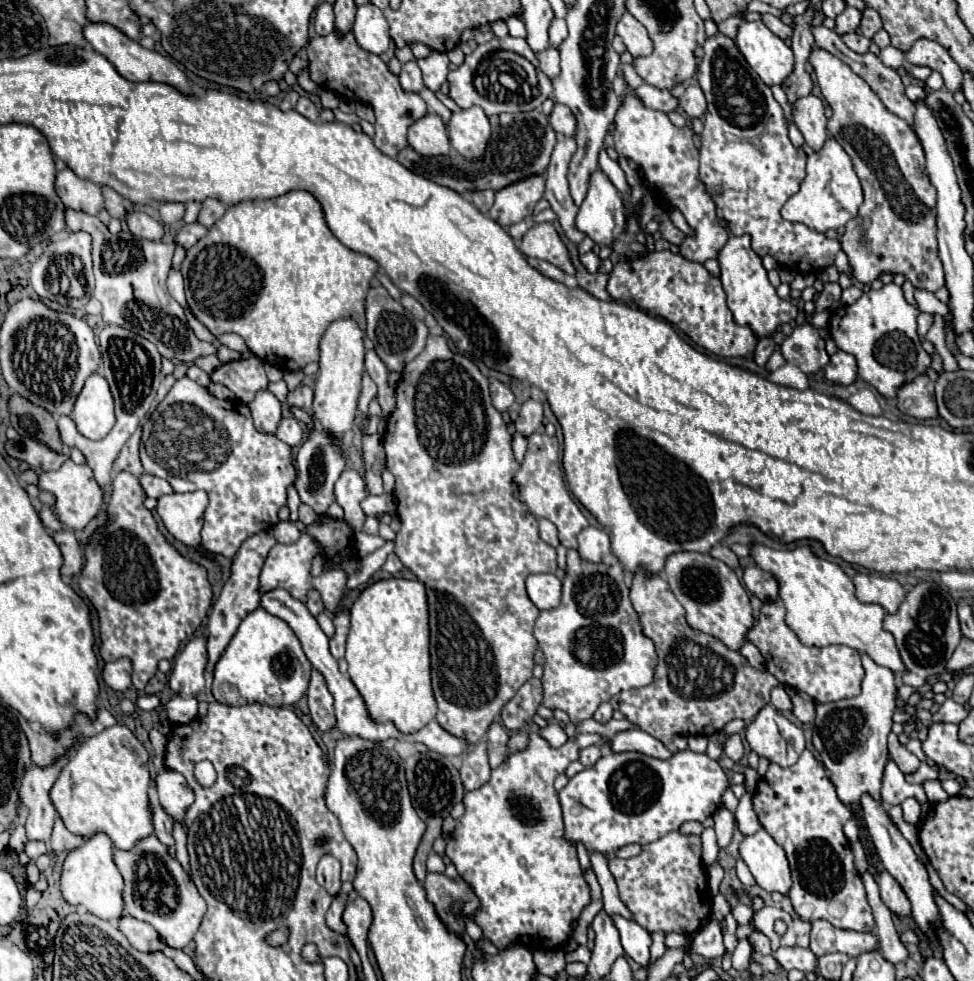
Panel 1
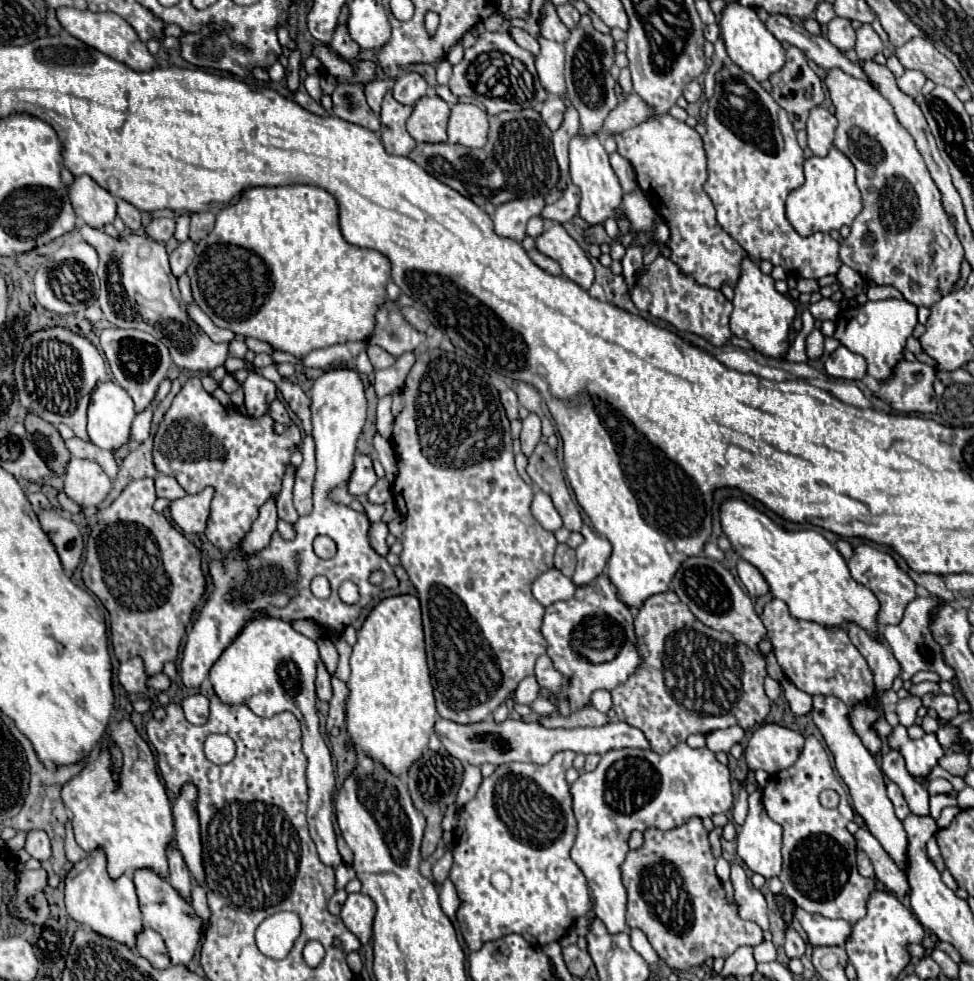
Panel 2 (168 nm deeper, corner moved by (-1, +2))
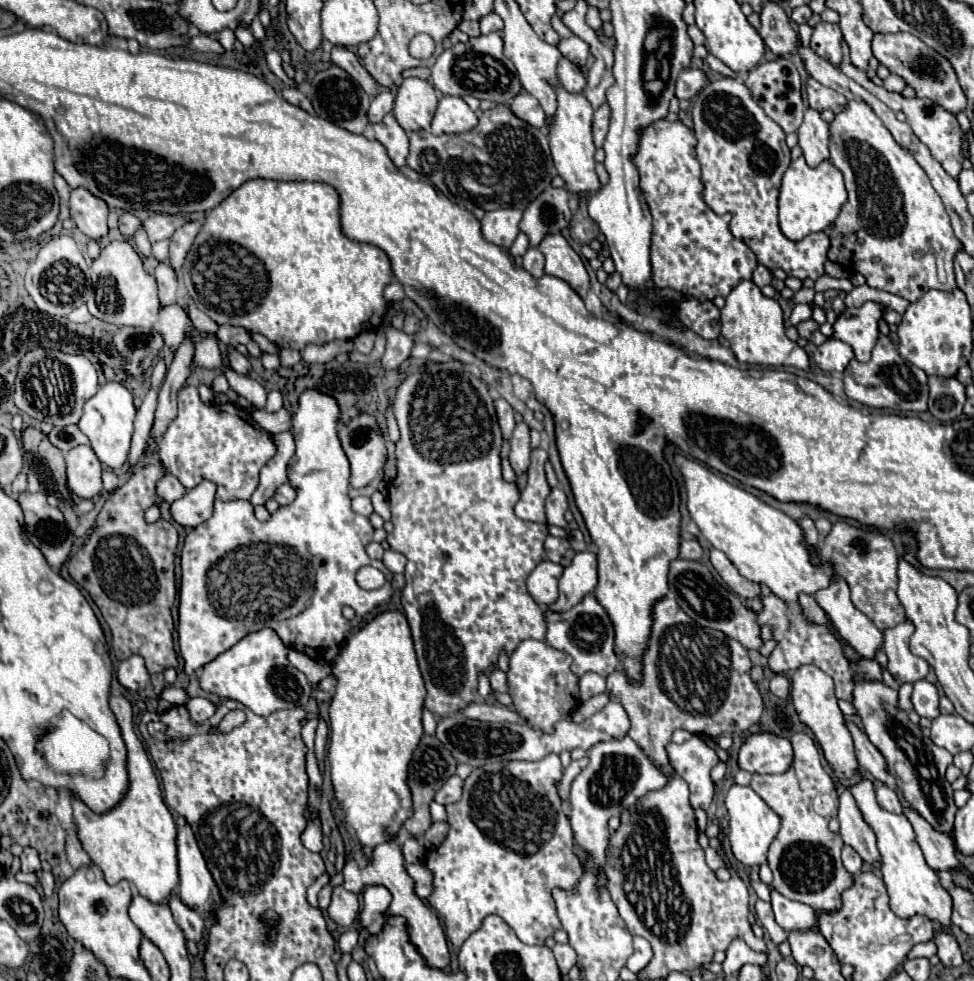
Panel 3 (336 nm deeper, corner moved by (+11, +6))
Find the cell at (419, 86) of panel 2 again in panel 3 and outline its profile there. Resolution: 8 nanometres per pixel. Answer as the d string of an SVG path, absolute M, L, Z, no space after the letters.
M392 86L390 90L380 92L380 94L372 100L372 104L370 104L370 110L368 110L370 122L380 122L388 112L392 112L392 108L394 108L394 98L396 98L396 86Z

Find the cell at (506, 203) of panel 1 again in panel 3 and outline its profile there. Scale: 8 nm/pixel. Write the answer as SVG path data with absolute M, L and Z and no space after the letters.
M500 208L486 212L482 218L482 236L502 248L510 248L516 234L520 232L518 224L522 218L522 210L516 208Z

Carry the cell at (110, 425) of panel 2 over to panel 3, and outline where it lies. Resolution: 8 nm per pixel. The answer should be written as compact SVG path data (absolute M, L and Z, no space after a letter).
M106 382L84 404L84 412L78 422L78 428L88 436L90 446L96 452L98 460L112 470L120 468L128 458L130 438L134 430L134 414L136 414L136 408L132 402L132 394L118 382Z

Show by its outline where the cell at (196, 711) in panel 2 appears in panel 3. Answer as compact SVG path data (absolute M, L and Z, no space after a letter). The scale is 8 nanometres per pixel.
M188 698L188 702L184 704L188 714L190 714L190 720L200 726L202 722L206 722L212 714L214 714L214 704L206 698Z

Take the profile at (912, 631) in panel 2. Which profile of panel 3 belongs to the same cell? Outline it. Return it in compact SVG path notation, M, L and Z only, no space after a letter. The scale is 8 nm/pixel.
M904 620L896 628L884 630L884 652L888 656L888 672L898 684L922 680L930 670L928 662L914 656L908 648L912 630L914 626L910 620Z

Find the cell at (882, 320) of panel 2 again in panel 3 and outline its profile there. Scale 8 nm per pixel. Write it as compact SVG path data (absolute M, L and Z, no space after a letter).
M866 302L860 308L846 308L838 316L838 320L832 324L834 338L850 344L858 362L868 362L870 360L870 354L872 354L872 348L874 348L874 344L878 342L878 336L880 336L878 324L884 320L884 312L886 312L886 306L884 304L878 304L878 302Z

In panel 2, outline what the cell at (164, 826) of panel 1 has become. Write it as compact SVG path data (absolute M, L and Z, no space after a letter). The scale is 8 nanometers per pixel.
M170 848L168 850L168 862L170 862L170 882L172 882L172 888L178 890L178 894L186 900L186 902L192 902L190 898L190 892L192 892L192 878L190 878L190 872L184 864L184 858L182 854L176 850L176 848Z

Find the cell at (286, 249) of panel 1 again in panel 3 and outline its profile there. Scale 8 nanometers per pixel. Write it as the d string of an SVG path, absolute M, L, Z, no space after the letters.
M248 180L244 182L240 188L236 188L228 198L224 198L214 210L210 210L206 214L204 226L198 232L186 260L184 266L180 270L180 278L190 294L190 298L194 300L194 304L208 314L216 324L232 324L232 326L242 326L248 332L260 332L262 336L266 336L270 342L274 342L278 348L292 348L292 350L304 350L304 346L308 342L314 344L326 344L330 340L336 338L344 338L344 340L352 340L358 334L362 334L364 330L376 330L388 310L388 304L382 296L384 286L388 286L392 282L392 272L390 272L390 260L388 256L372 246L372 244L362 244L362 242L354 242L348 240L342 230L340 230L340 198L338 192L322 182L276 182L276 180Z

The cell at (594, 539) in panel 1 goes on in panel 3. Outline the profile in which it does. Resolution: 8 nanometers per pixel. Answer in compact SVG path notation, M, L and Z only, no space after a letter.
M590 550L576 552L558 580L560 596L550 610L570 610L580 598L584 598L584 594L594 592L596 582L596 554Z

